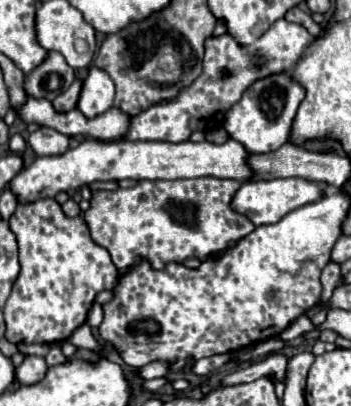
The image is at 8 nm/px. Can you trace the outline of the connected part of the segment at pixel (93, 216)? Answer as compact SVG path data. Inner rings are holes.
M141 180L133 188L113 192L93 192L91 208L85 212L85 222L91 238L113 254L119 272L139 260L149 260L155 270L167 262L183 262L185 258L205 260L233 246L239 238L253 232L247 216L231 210L229 202L239 190L239 180Z

